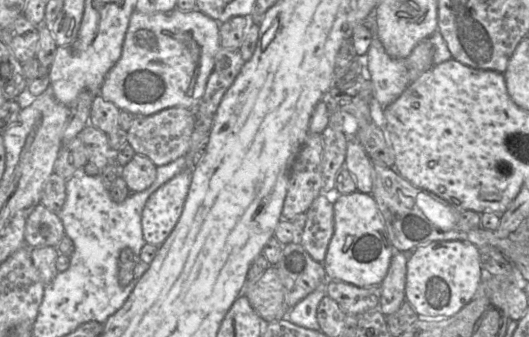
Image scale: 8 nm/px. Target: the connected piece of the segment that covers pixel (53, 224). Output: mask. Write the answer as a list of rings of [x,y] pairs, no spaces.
[[[38,204],[28,216],[25,225],[25,244],[30,248],[57,247],[65,236],[65,230],[58,214]]]

